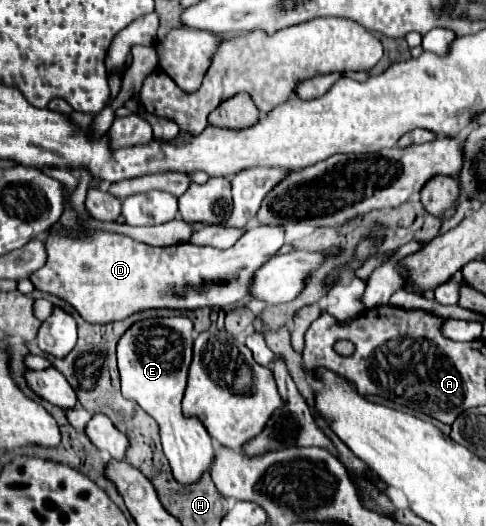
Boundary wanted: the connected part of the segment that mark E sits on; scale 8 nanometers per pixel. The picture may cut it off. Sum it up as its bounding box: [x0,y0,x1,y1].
[116,316,214,482]

